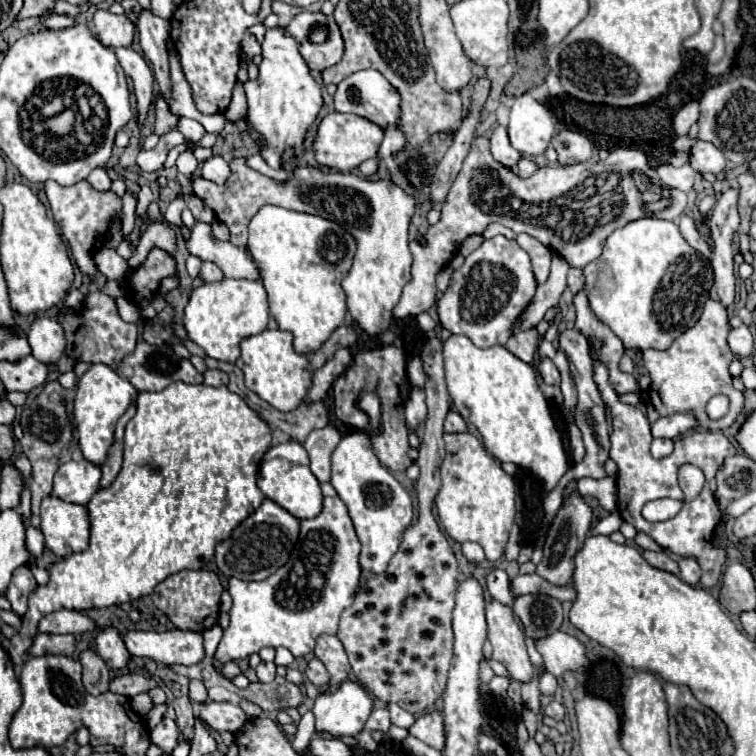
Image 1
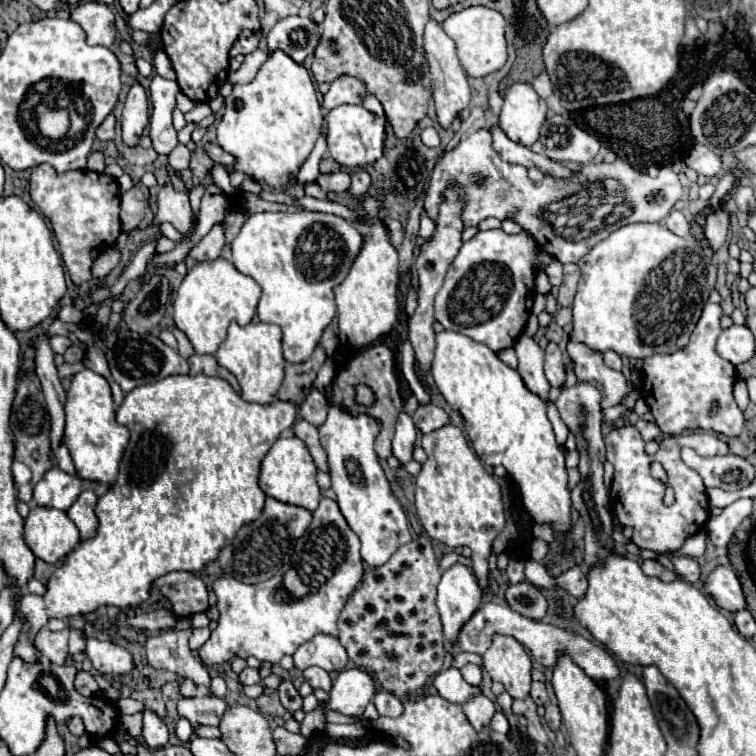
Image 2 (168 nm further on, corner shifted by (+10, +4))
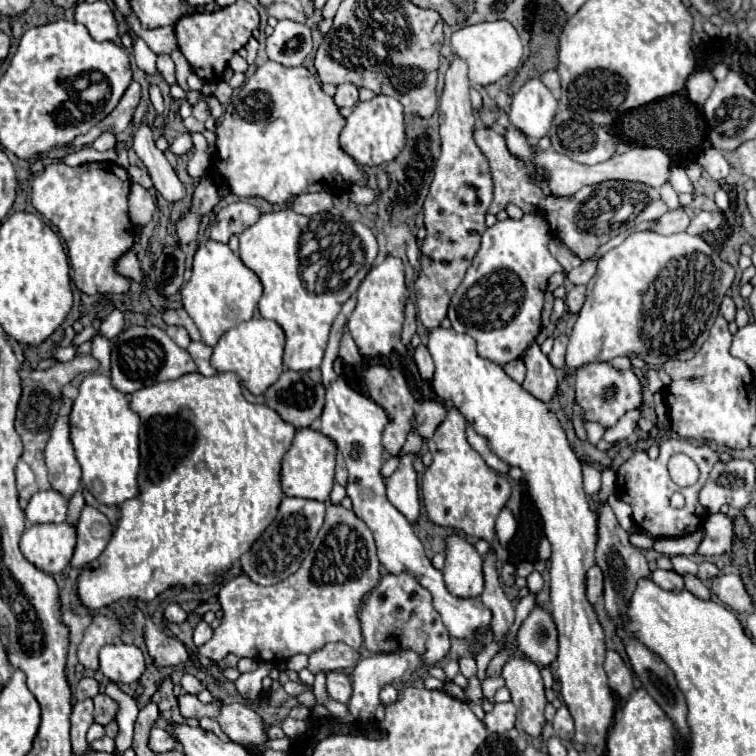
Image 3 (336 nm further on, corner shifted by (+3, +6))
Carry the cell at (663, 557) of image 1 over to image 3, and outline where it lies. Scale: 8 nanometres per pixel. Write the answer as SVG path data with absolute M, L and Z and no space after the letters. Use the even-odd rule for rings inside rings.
M656 568L656 570L652 572L652 580L654 580L660 588L664 588L664 590L682 590L682 588L684 588L682 576L676 574L676 572L672 572L672 570L660 570L660 568Z

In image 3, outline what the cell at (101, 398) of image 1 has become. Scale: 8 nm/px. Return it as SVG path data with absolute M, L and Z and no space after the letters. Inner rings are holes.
M88 374L82 380L70 414L70 438L82 466L82 484L96 500L118 506L138 494L138 428L140 418L128 408L124 394L112 386L110 376Z

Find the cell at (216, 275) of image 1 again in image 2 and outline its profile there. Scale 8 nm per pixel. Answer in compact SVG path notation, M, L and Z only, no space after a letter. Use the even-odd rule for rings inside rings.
M215 224L211 228L211 232L189 252L189 256L193 256L199 262L213 260L213 258L221 256L223 246L225 246L225 228L223 228L223 224Z

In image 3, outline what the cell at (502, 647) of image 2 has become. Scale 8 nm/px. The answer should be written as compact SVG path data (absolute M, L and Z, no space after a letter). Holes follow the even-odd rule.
M524 656L508 660L502 668L502 678L506 680L506 688L512 694L512 702L518 708L518 720L522 728L538 736L544 726L544 684L540 670L534 662L526 660Z

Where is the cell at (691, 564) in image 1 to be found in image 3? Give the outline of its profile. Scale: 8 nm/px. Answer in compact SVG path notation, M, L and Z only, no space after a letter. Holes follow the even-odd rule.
M700 562L698 564L698 578L700 580L710 580L710 578L714 578L718 574L720 574L720 570L712 562Z

